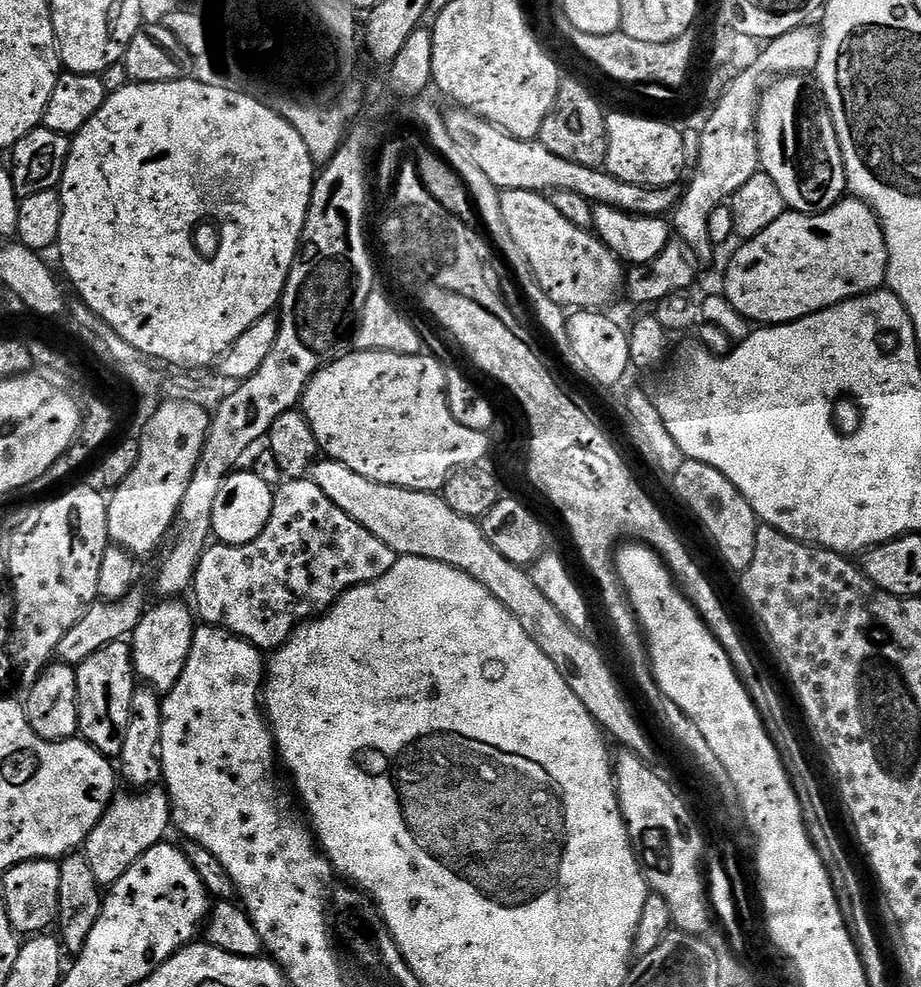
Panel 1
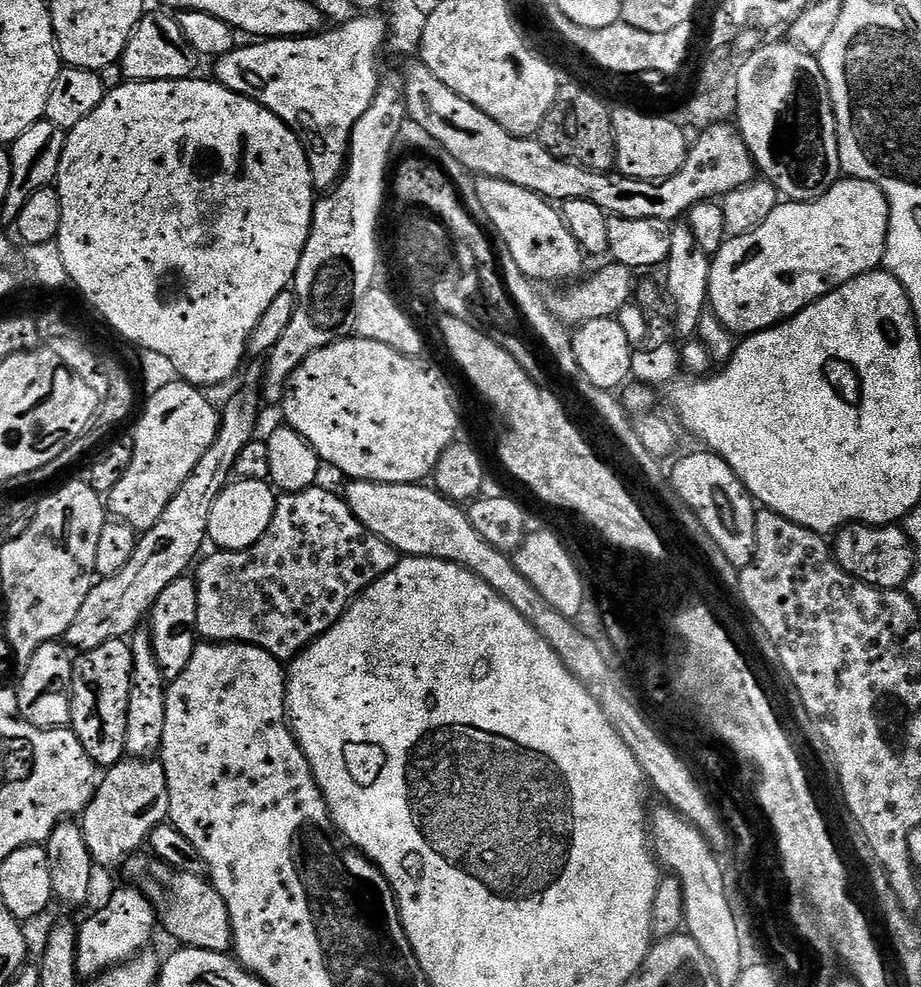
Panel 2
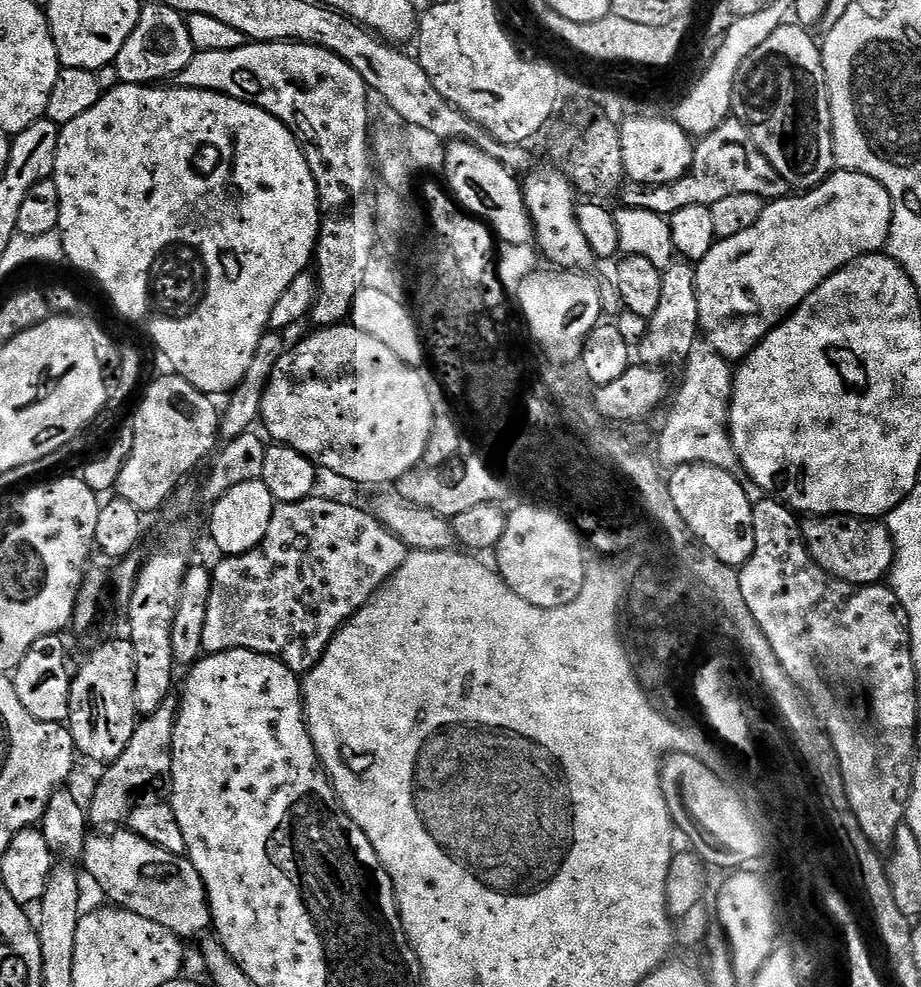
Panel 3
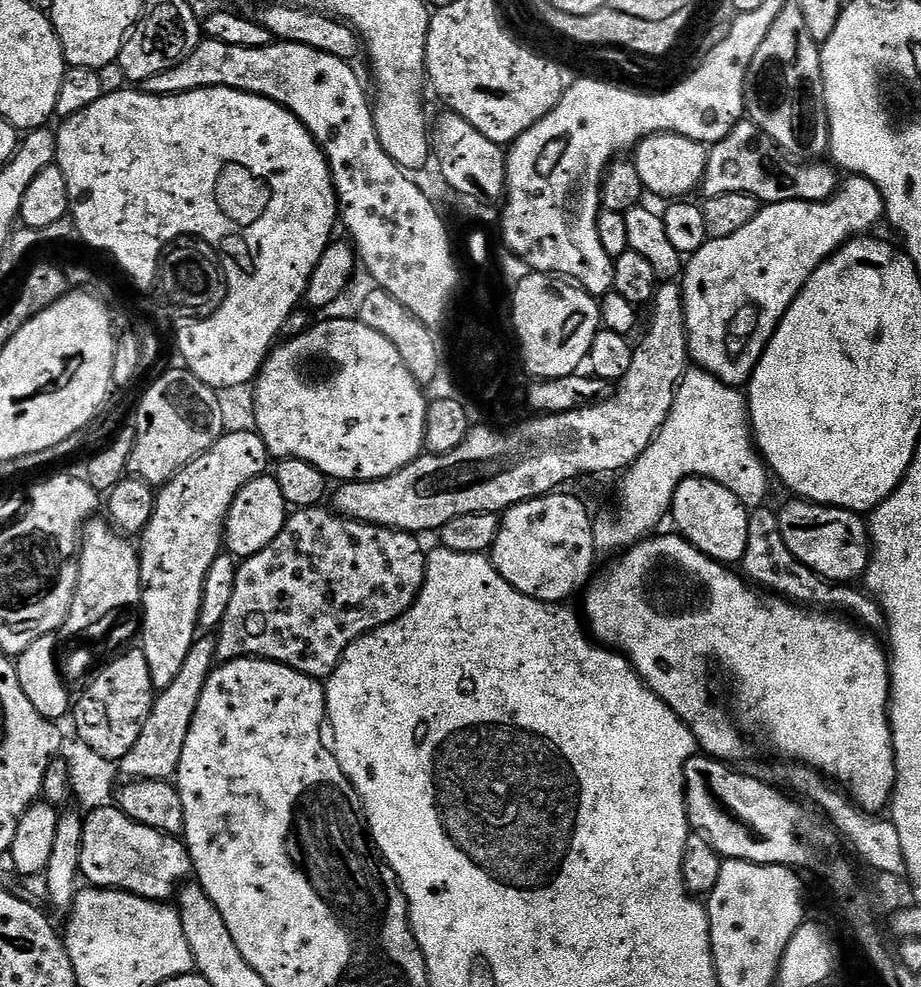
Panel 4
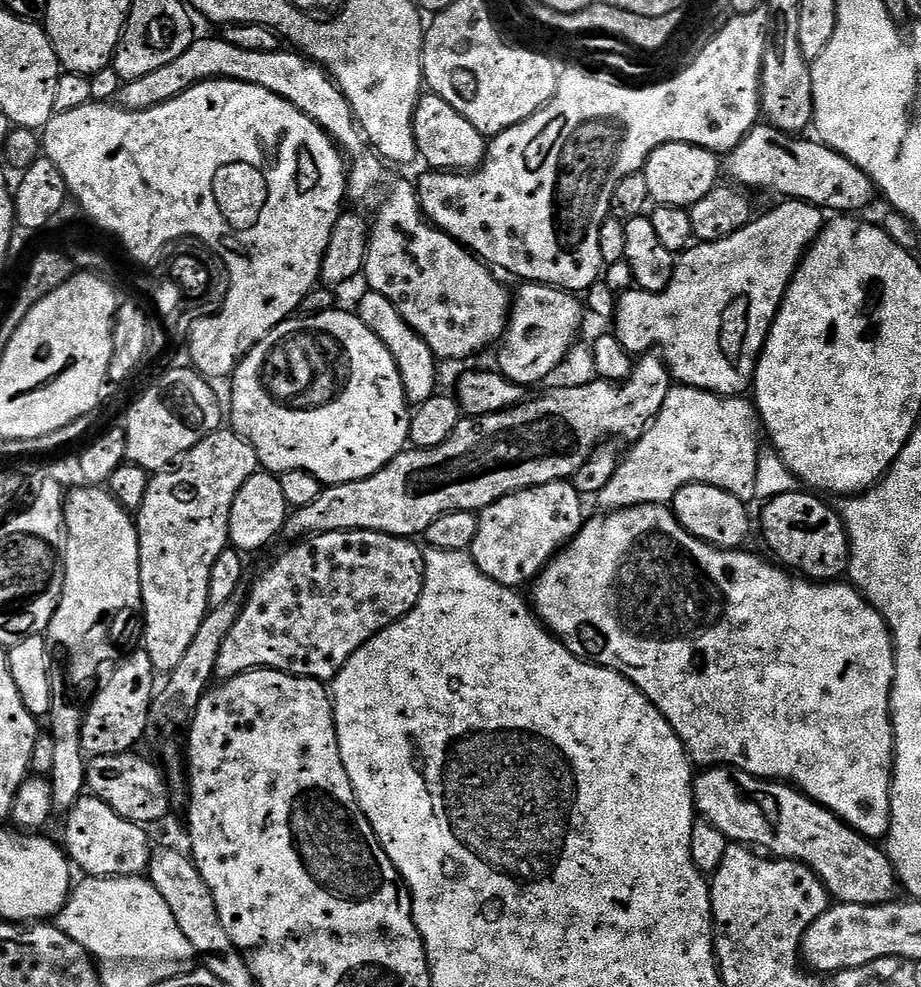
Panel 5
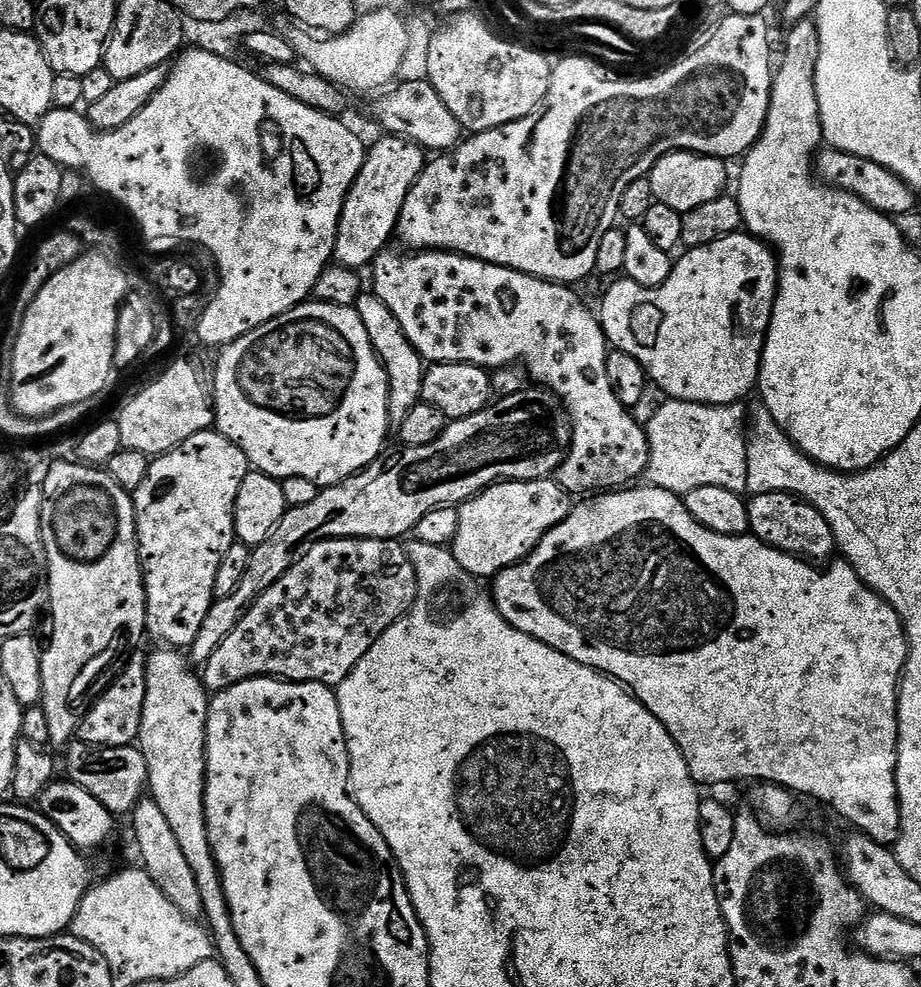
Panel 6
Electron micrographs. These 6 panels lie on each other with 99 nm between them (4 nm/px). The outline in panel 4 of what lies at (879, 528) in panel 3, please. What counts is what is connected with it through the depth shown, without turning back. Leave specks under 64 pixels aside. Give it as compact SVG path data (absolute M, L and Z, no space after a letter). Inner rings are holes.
M792 498L789 501L784 509L779 509L778 526L790 554L794 554L802 566L810 566L810 570L823 580L842 585L859 581L872 557L865 517L858 512L814 504L810 500Z

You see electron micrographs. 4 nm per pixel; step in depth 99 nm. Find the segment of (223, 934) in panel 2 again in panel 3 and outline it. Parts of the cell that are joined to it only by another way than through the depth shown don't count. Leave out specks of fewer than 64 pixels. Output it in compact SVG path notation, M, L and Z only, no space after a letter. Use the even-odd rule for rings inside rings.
M112 830L107 834L89 835L84 847L83 864L83 871L92 875L93 882L112 899L109 901L115 907L142 914L142 918L150 918L150 922L166 926L166 930L179 936L181 941L189 942L200 935L203 937L203 932L212 928L212 907L208 905L208 892L187 855L175 856L170 854L170 850L162 850L162 846L154 846L154 842L146 842L146 838L138 838L138 834L127 830Z

